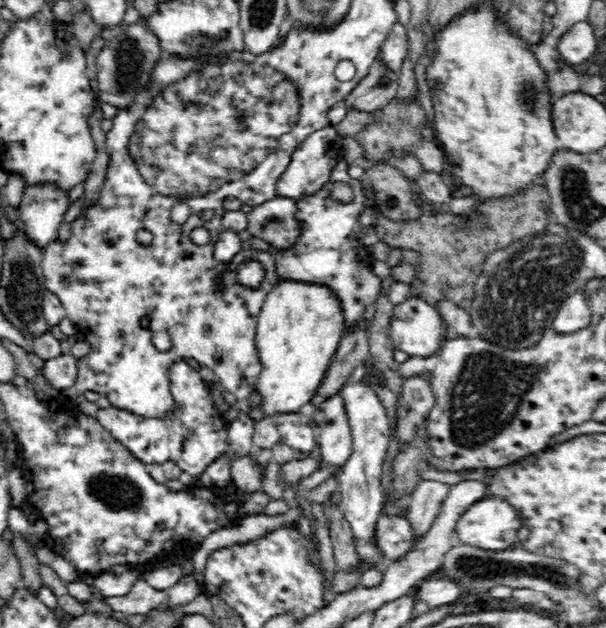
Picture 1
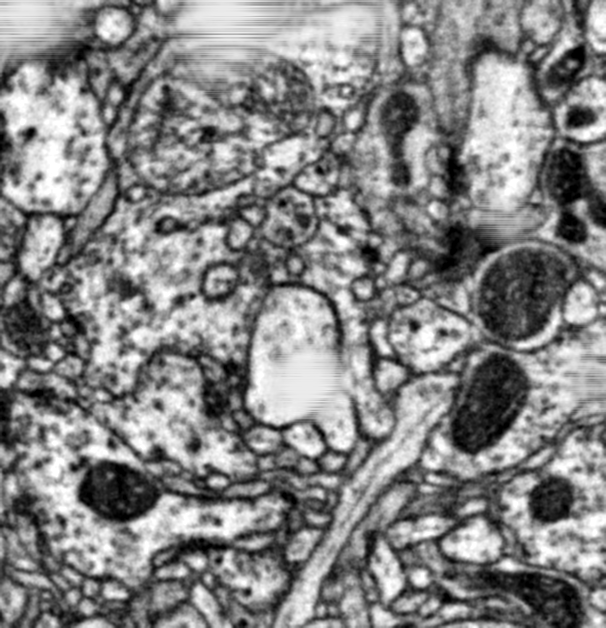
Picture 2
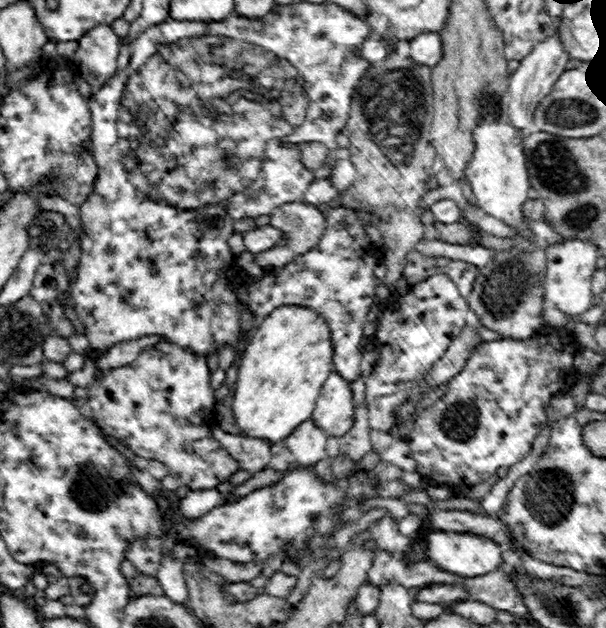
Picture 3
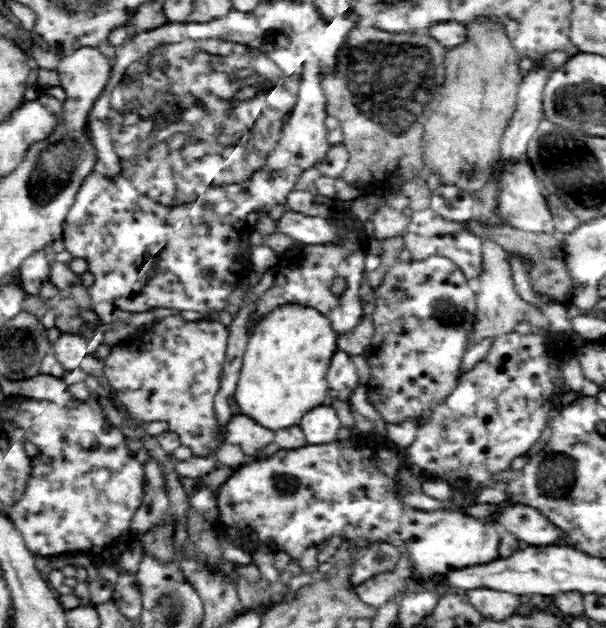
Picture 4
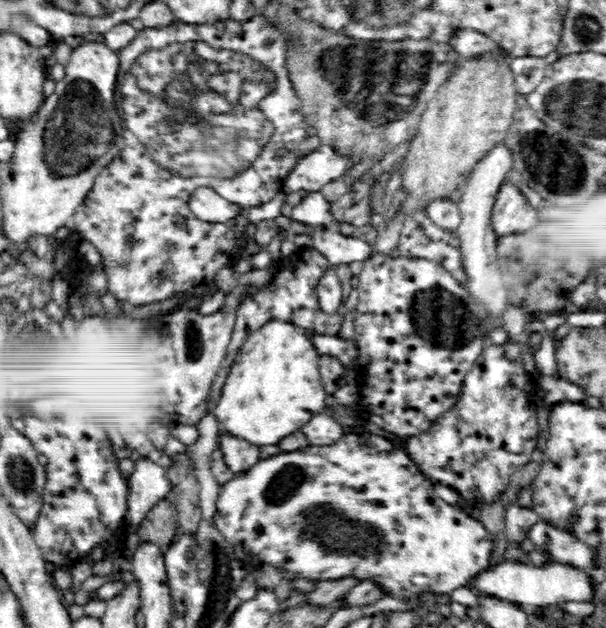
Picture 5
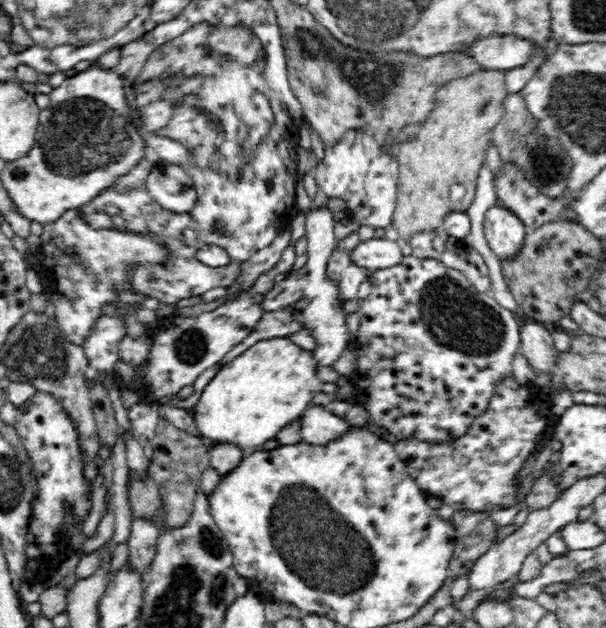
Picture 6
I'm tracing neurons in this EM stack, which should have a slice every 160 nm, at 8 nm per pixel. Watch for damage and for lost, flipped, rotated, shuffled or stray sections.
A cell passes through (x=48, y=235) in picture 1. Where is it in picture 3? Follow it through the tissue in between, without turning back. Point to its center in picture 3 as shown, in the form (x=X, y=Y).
(x=18, y=288)

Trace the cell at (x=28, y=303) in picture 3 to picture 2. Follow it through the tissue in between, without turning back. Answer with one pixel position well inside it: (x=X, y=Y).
(x=23, y=328)

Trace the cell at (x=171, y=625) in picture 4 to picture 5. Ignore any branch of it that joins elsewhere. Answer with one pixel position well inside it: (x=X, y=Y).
(x=148, y=564)

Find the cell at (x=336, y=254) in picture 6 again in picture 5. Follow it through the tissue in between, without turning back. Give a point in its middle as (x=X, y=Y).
(x=294, y=296)

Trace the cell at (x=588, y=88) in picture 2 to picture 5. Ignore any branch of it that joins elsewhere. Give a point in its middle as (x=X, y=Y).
(x=585, y=96)

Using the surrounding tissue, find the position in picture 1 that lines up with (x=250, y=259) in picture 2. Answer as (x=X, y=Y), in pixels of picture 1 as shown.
(x=245, y=269)

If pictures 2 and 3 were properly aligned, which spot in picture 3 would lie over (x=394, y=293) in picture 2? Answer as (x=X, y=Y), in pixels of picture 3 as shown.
(x=395, y=290)

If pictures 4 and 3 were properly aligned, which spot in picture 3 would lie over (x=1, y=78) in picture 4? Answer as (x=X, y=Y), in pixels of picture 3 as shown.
(x=15, y=64)

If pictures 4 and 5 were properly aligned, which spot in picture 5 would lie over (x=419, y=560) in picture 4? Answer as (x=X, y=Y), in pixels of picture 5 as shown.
(x=427, y=556)

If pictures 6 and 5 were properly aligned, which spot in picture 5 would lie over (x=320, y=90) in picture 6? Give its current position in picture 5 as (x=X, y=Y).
(x=319, y=98)

